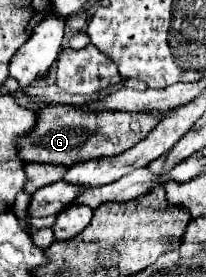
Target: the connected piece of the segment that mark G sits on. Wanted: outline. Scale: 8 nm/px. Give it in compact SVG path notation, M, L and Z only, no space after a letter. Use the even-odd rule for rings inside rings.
M61 104L47 106L37 112L35 128L19 140L19 158L23 162L49 162L71 166L89 158L117 156L127 148L133 148L139 140L155 128L161 116L153 118L145 112L83 112L77 108L65 108Z

